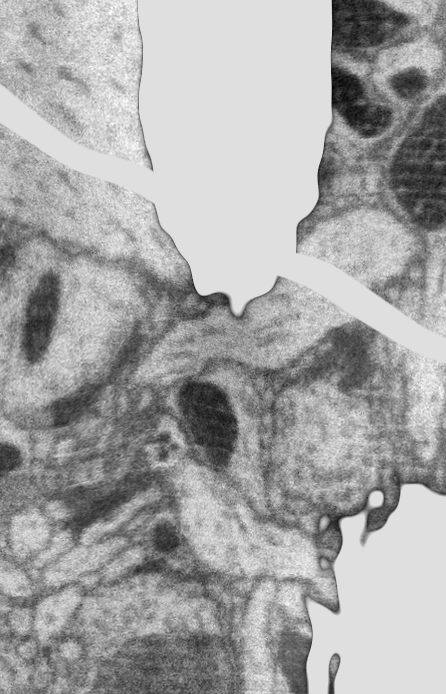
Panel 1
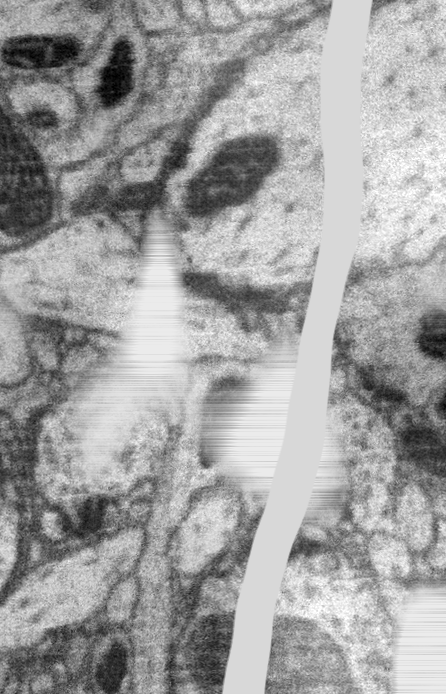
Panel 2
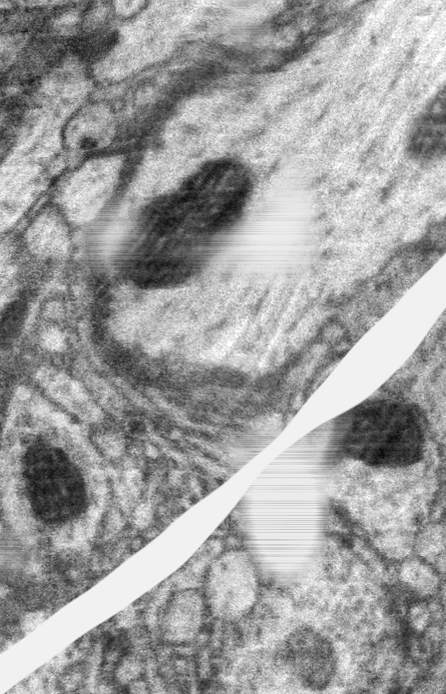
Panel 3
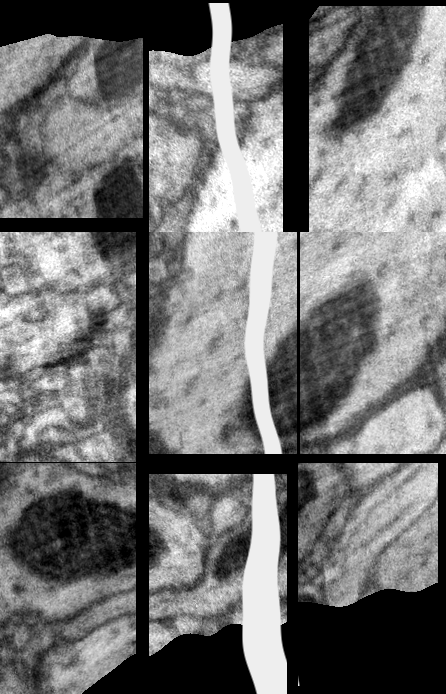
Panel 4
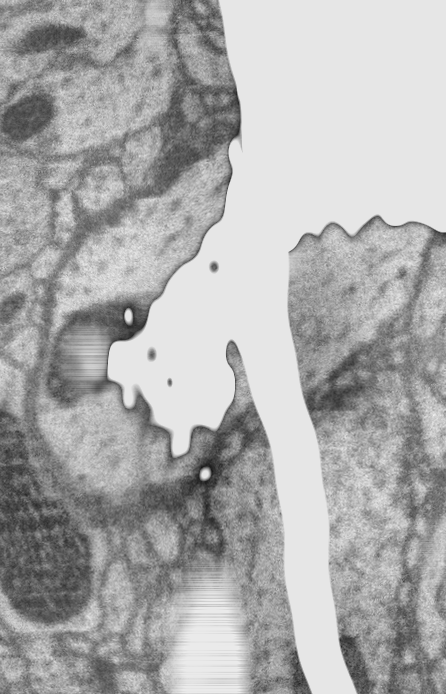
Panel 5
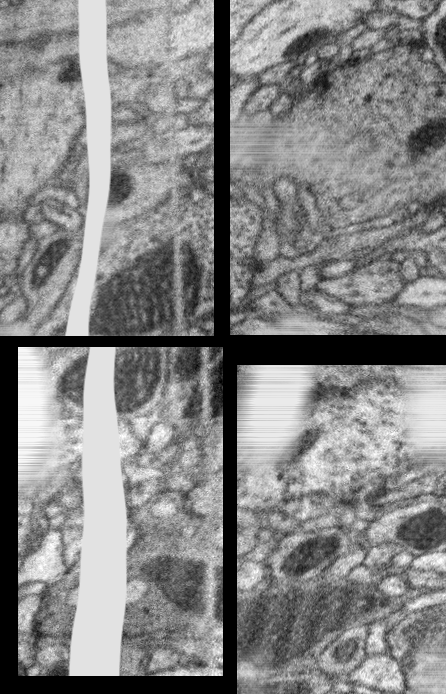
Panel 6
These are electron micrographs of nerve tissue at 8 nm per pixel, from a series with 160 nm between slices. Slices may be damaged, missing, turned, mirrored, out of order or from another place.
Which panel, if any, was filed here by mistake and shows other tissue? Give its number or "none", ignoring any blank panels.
6

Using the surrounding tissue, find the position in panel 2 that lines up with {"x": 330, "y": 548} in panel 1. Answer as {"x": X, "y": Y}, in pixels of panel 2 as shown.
{"x": 98, "y": 529}

